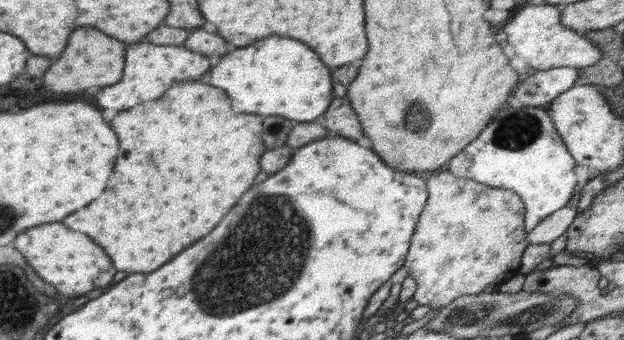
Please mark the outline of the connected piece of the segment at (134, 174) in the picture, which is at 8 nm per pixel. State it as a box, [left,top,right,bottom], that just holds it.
[63,78,265,270]

